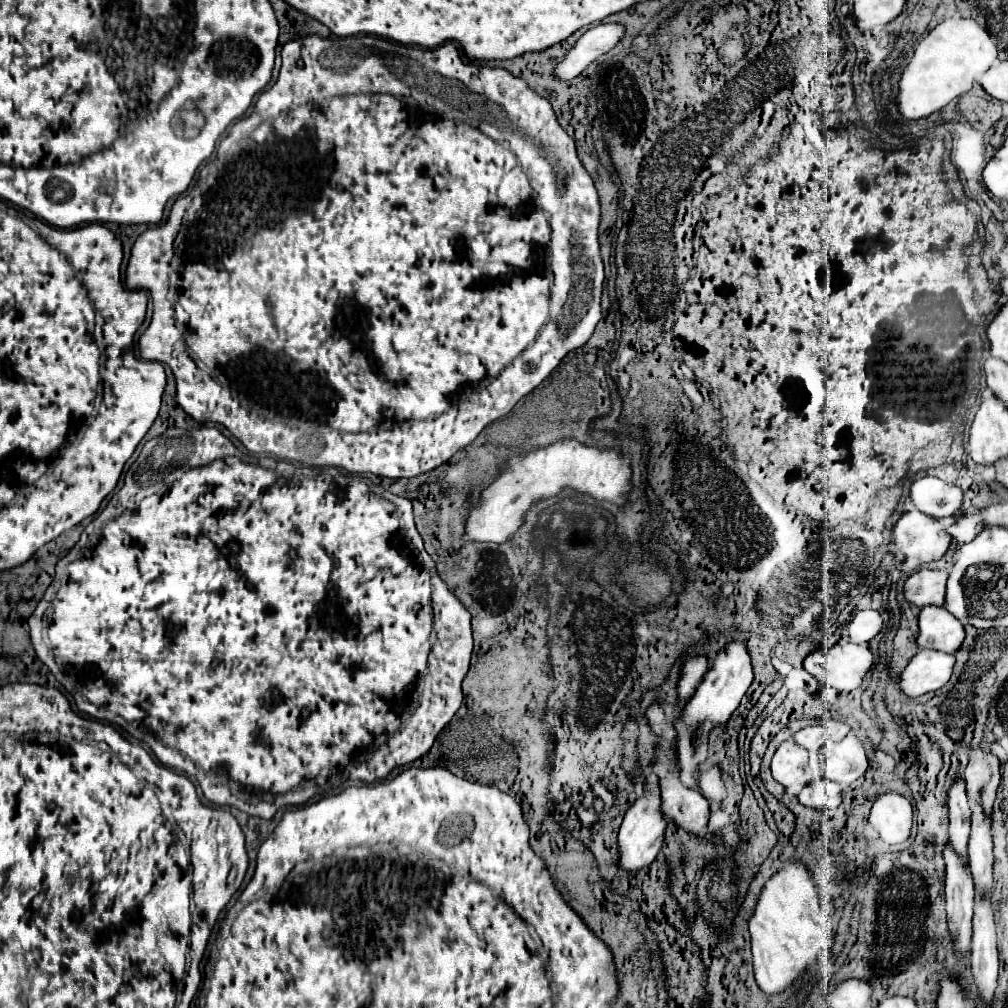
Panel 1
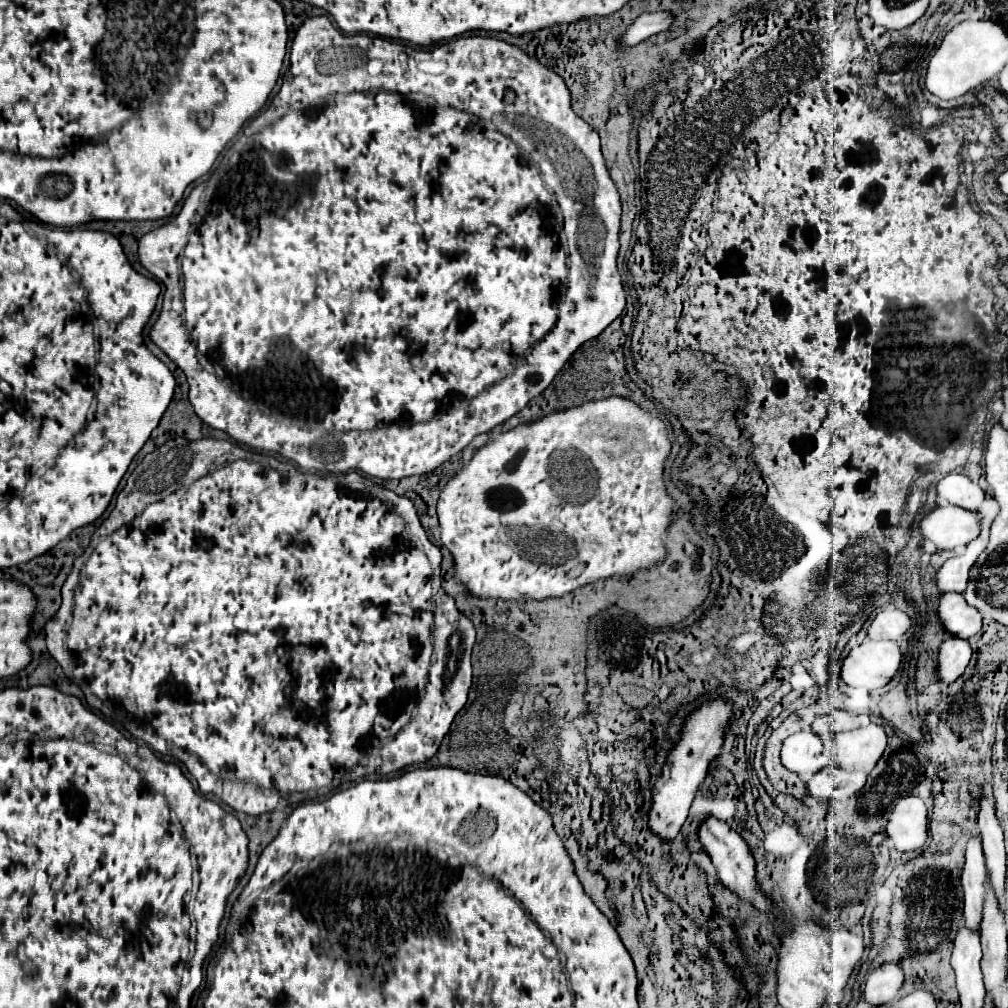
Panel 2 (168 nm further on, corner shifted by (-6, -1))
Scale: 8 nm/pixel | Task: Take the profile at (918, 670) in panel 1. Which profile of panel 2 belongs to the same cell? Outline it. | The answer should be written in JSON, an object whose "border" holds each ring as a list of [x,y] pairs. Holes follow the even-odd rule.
{"border":[[[949,635],[939,649],[939,677],[945,683],[953,683],[959,679],[969,665],[973,649],[967,639],[959,639]]]}

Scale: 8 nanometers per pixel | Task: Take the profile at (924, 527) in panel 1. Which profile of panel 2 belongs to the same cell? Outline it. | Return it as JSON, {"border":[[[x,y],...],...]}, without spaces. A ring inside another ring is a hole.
{"border":[[[947,505],[933,509],[921,521],[921,533],[927,541],[935,543],[937,549],[955,549],[959,545],[971,543],[981,531],[981,519],[977,513]]]}

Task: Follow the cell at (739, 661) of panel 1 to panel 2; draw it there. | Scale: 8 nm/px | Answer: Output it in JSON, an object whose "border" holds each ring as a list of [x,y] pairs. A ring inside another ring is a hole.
{"border":[[[723,699],[709,701],[701,705],[697,713],[689,715],[681,733],[681,741],[669,753],[661,779],[653,787],[653,807],[649,811],[649,827],[659,837],[673,841],[675,835],[681,831],[681,825],[685,823],[689,807],[693,803],[693,797],[707,775],[707,767],[711,759],[715,759],[721,753],[723,737],[725,737],[725,731],[729,729],[729,717],[731,717],[731,709],[729,709],[729,703]]]}

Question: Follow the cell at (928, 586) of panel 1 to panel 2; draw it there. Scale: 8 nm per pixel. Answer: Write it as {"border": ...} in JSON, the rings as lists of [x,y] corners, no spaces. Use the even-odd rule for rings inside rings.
{"border":[[[983,531],[983,535],[979,539],[975,539],[973,543],[969,543],[969,549],[963,555],[949,559],[937,571],[937,587],[939,587],[941,593],[947,593],[947,591],[963,593],[967,589],[969,569],[975,565],[977,557],[985,551],[987,543],[989,543],[989,533]]]}

